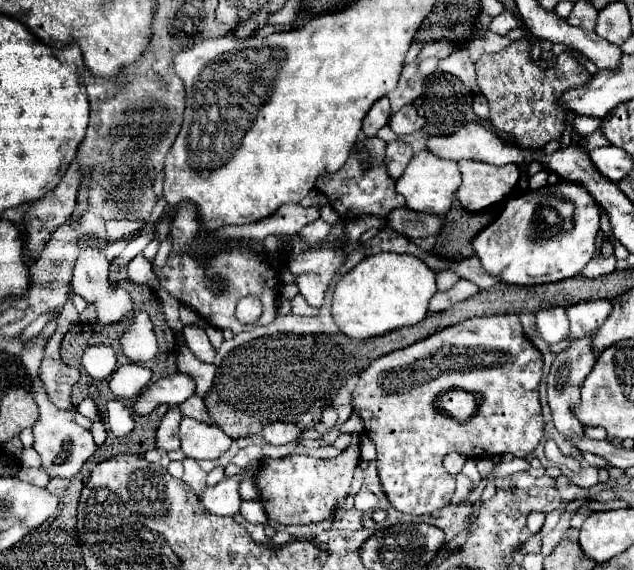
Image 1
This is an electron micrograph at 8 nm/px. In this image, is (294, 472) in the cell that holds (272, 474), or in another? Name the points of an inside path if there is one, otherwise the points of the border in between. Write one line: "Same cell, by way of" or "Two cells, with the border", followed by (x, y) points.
Same cell, by way of (286, 476)

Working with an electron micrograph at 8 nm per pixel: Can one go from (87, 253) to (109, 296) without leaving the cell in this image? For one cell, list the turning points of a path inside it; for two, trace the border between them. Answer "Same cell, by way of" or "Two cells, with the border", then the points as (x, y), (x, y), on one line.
Same cell, by way of (96, 276)

